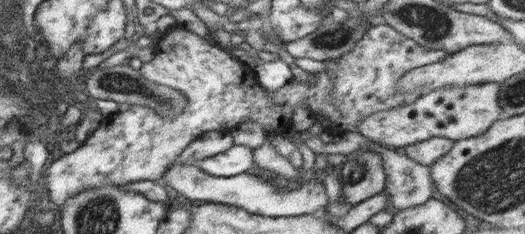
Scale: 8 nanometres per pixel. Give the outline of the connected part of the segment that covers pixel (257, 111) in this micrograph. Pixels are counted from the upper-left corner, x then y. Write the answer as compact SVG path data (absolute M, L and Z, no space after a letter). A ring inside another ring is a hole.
M177 24L159 39L153 59L142 64L140 73L149 82L173 88L185 96L187 98L185 109L181 113L177 113L175 117L161 117L151 107L130 105L129 110L109 116L74 152L63 154L53 161L49 167L45 168L45 172L43 172L45 185L43 188L49 194L51 202L61 206L67 198L73 197L87 187L99 187L99 185L105 185L105 183L124 185L144 180L160 182L165 171L176 162L183 149L187 148L201 134L211 131L230 131L237 128L239 124L243 124L243 122L257 122L267 133L280 131L283 134L292 126L291 117L293 112L301 104L307 104L313 115L322 115L323 118L329 120L331 125L327 130L331 134L340 136L347 130L357 132L357 126L369 114L411 104L420 96L427 94L428 90L416 90L416 92L410 92L410 94L396 95L396 87L400 82L399 78L415 68L445 60L451 54L451 51L425 48L423 45L417 44L417 41L405 37L397 29L393 29L387 24L377 24L371 26L361 36L361 40L358 40L355 46L345 52L343 56L326 60L327 69L315 74L315 82L309 84L309 82L292 78L279 90L269 92L261 86L253 69L247 64L235 59L221 47L215 47L211 42L208 43L205 39L199 37L194 33L191 26Z

